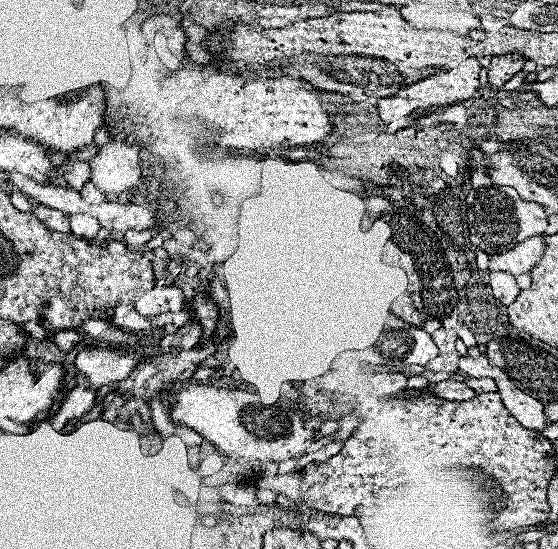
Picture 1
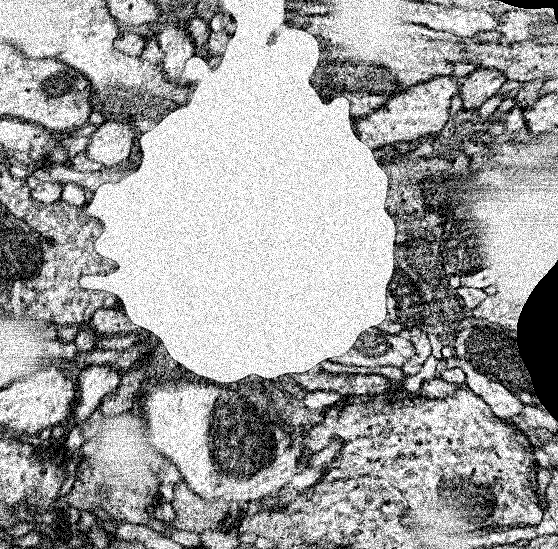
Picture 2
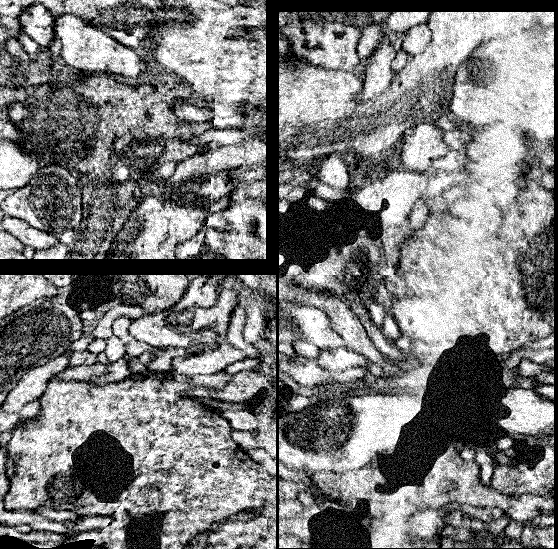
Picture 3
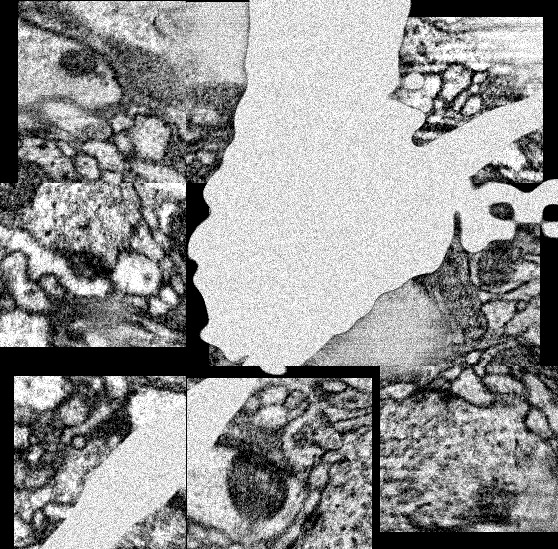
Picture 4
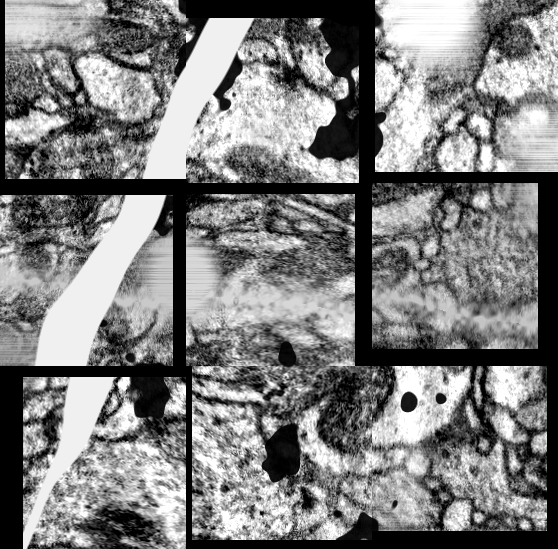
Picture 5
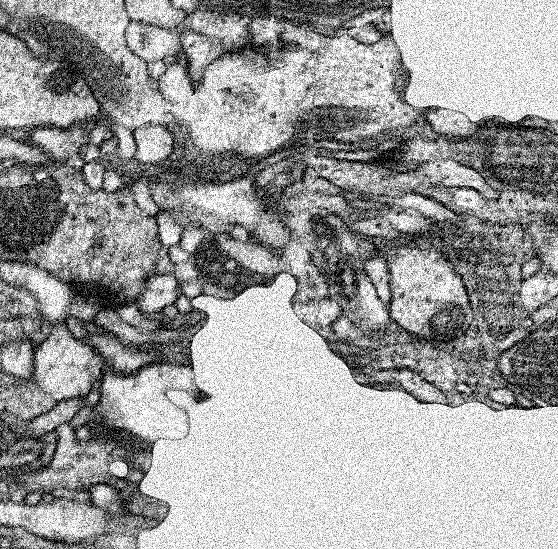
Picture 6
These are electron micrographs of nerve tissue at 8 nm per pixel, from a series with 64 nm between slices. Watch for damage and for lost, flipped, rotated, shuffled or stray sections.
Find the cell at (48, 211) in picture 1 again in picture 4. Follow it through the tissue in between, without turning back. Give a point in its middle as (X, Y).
(87, 167)

